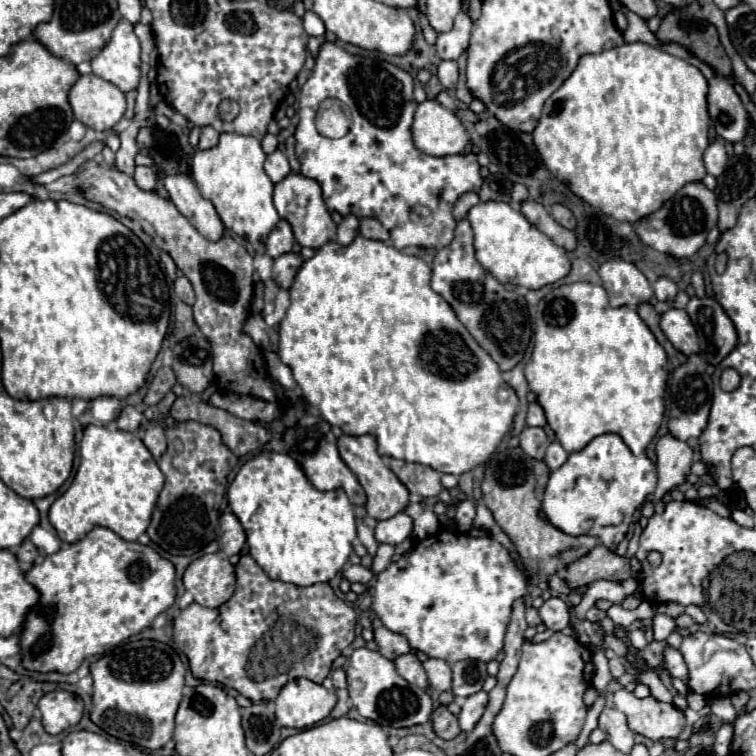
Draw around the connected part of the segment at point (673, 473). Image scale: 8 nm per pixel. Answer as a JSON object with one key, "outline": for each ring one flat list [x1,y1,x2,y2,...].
{"outline":[[665,434,657,442,657,490,655,498,661,500,671,488,681,486,691,470,693,464,693,450,687,442,677,440,673,434]]}

